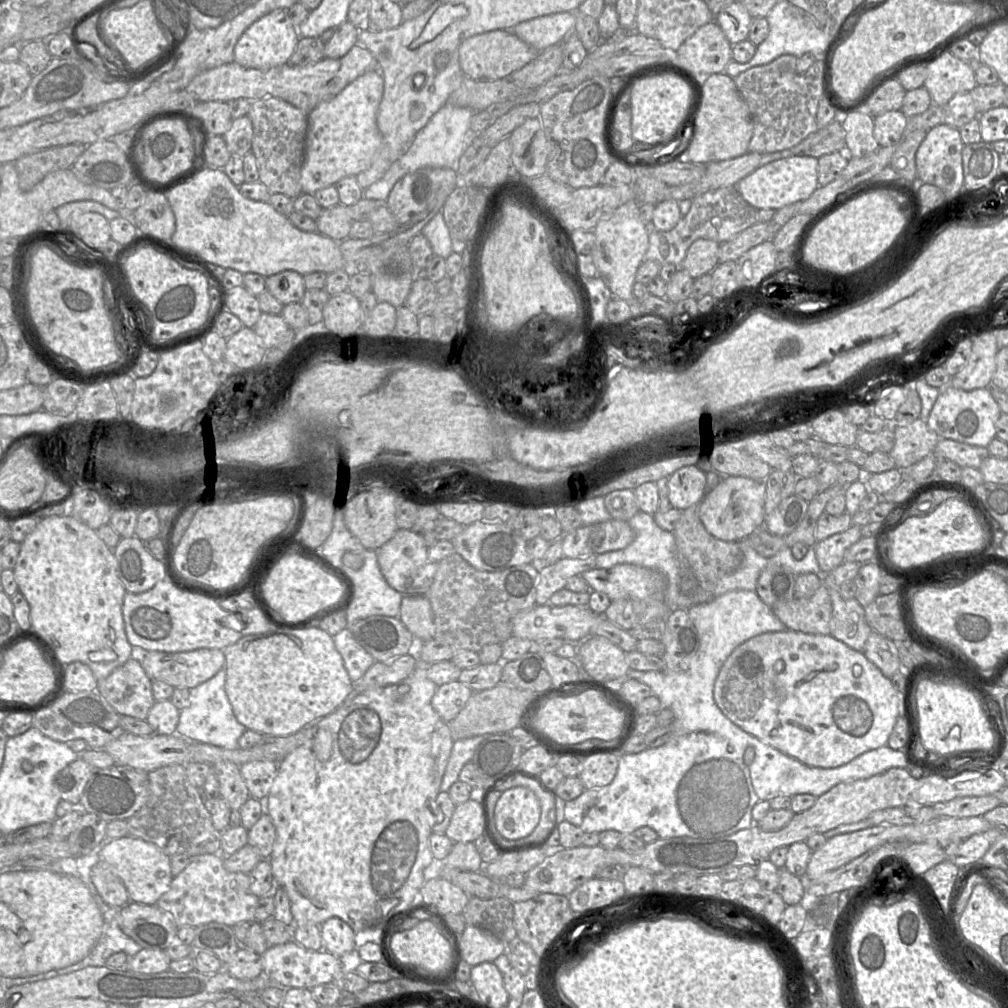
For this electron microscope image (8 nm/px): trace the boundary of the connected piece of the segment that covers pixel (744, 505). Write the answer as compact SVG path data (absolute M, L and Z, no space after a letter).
M726 476L722 477L718 485L711 491L708 491L699 503L699 517L705 529L715 538L726 542L738 542L747 538L759 527L765 526L765 483L764 481L755 481L747 477Z

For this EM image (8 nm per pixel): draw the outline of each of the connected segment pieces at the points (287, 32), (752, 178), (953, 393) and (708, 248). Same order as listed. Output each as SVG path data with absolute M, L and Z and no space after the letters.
M275 10L255 21L241 35L234 47L234 62L256 69L270 69L289 63L300 35L288 17L287 10Z
M785 156L760 166L736 184L743 199L757 210L778 210L800 203L818 187L818 159L811 156Z
M947 385L940 389L929 414L927 425L939 438L951 439L978 447L987 447L990 441L996 437L996 422L1001 414L990 388L965 391Z
M710 239L695 240L687 250L681 269L693 279L711 273L719 264L719 248L720 244Z

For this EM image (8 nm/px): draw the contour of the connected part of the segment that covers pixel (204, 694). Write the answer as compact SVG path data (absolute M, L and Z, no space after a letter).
M223 667L206 682L190 689L189 706L180 710L176 734L188 742L201 742L228 750L238 748L238 740L247 730L236 719L225 691L226 669Z

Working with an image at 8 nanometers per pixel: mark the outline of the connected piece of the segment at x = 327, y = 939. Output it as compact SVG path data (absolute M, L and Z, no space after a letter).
M331 917L320 926L323 950L336 957L349 955L359 945L359 935L343 920Z

